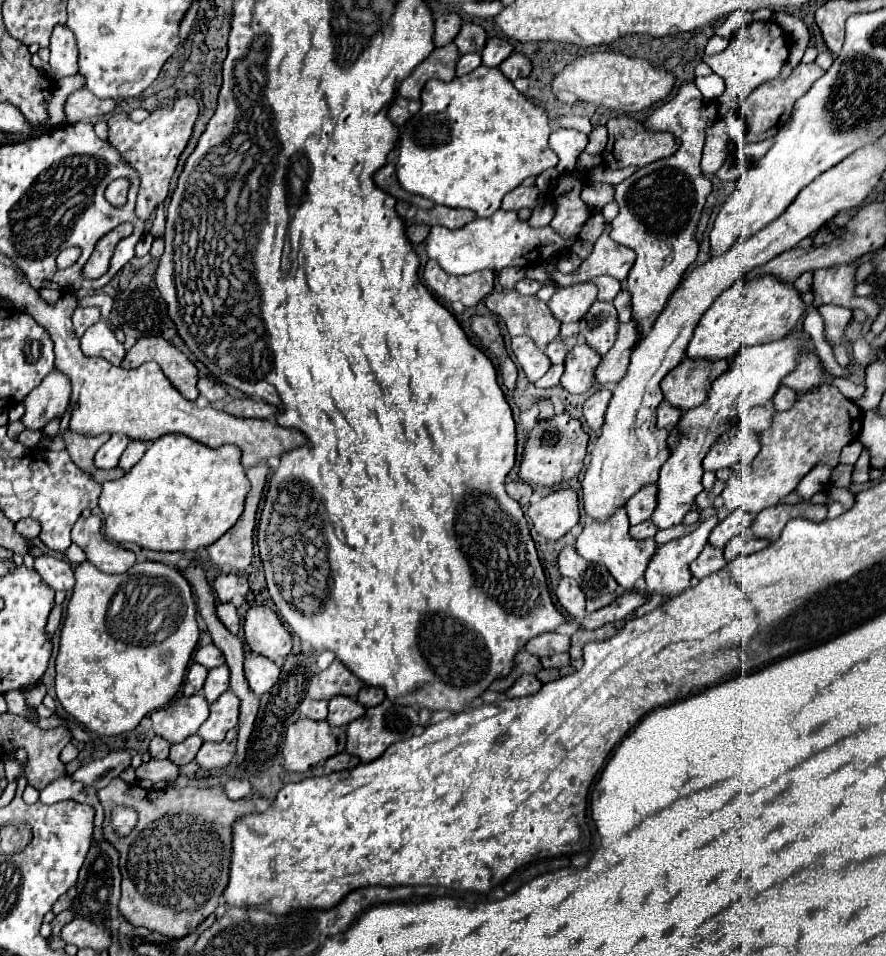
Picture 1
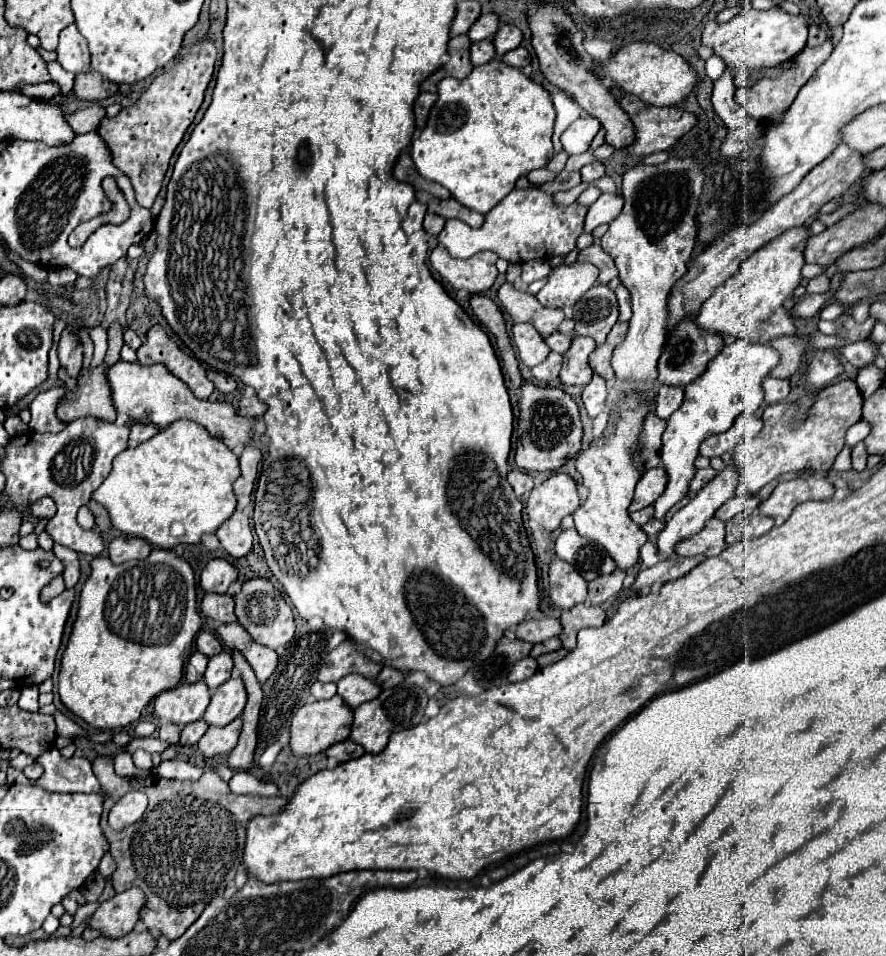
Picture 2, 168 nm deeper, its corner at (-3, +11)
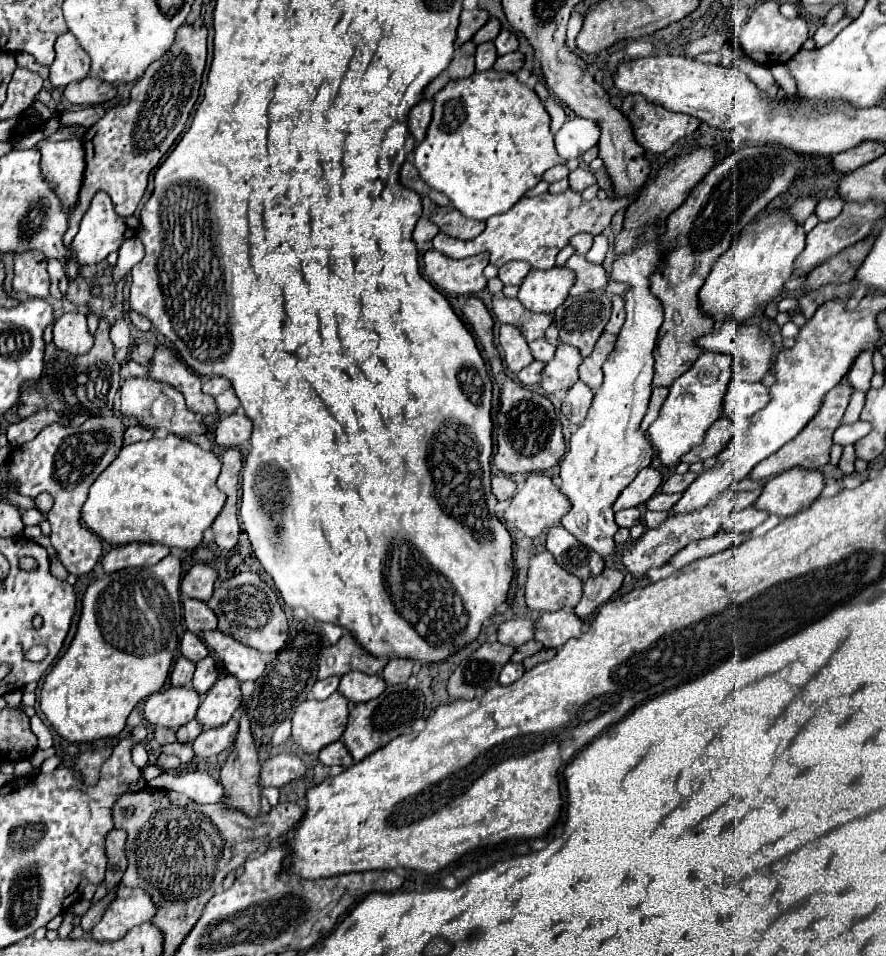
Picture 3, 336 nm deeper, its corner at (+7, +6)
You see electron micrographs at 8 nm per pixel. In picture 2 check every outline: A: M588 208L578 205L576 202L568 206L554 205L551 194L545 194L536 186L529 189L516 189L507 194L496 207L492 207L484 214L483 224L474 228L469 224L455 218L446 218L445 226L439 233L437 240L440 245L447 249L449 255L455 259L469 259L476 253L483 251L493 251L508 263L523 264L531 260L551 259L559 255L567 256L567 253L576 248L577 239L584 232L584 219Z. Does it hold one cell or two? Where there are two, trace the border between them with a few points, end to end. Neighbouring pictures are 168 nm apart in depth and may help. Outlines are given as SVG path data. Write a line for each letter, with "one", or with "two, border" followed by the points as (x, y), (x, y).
A: one

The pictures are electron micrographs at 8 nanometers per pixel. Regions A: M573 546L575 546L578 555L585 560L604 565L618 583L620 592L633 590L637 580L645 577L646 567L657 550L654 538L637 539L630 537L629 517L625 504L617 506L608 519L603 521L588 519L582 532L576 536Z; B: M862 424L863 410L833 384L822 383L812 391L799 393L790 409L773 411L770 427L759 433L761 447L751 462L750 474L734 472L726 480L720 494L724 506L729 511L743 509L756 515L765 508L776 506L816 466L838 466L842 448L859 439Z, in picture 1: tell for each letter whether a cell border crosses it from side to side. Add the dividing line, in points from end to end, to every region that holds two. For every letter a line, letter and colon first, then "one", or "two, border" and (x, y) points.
A: one
B: one

